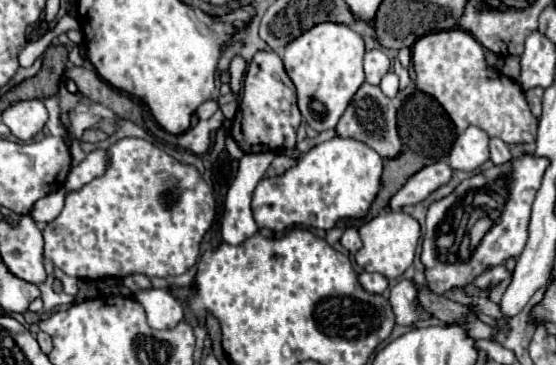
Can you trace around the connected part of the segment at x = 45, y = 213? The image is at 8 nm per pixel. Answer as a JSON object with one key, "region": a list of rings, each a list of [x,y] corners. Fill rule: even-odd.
{"region":[[[58,189],[54,193],[48,193],[46,197],[38,199],[30,211],[32,219],[38,221],[38,223],[50,223],[54,221],[60,211],[62,211],[62,205],[64,205],[64,197],[66,197],[66,191],[64,189]]]}

